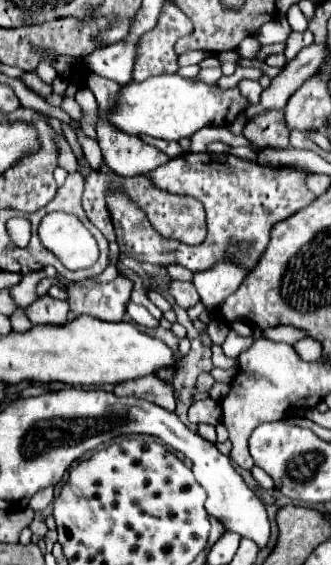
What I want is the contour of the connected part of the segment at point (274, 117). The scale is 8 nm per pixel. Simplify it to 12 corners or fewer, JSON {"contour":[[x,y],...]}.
{"contour":[[282,111],[244,125],[252,149],[290,149]]}

